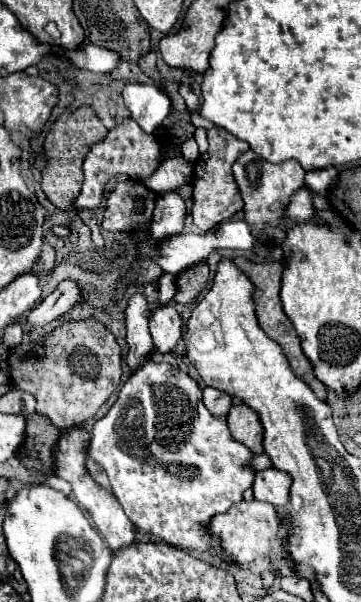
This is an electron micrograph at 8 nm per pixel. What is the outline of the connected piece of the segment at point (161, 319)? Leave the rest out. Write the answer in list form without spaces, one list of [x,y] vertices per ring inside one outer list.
[[[171,304],[159,306],[151,318],[149,318],[149,332],[153,336],[153,344],[161,354],[167,354],[173,350],[173,346],[181,338],[181,326],[183,320],[179,312]]]

